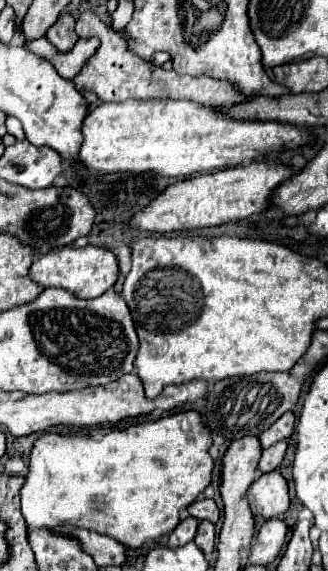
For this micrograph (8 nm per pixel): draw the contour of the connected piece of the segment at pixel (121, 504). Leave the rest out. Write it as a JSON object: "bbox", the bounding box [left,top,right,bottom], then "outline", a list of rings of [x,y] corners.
{"bbox":[20,411,214,547],"outline":[[[182,411],[158,421],[112,431],[102,441],[44,433],[34,443],[30,455],[30,473],[20,494],[22,515],[28,529],[72,525],[110,535],[130,547],[140,547],[150,539],[174,531],[180,523],[180,509],[194,503],[210,485],[214,469],[214,459],[208,453],[210,447],[212,435],[198,411]]]}

